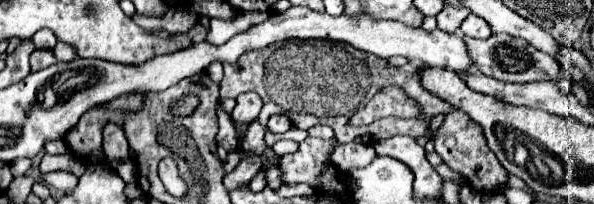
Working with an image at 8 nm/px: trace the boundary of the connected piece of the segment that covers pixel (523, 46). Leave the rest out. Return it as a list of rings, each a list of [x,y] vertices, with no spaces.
[[[492,34],[486,40],[464,38],[466,48],[470,52],[472,66],[476,66],[482,74],[492,76],[502,82],[540,82],[540,80],[556,80],[560,76],[560,64],[550,54],[538,52],[534,46],[526,44],[522,38],[514,38],[510,34]]]

